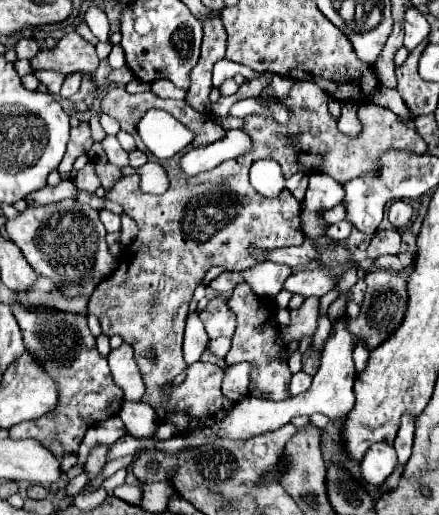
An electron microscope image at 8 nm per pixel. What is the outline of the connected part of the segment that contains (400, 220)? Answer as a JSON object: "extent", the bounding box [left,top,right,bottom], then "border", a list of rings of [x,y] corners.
{"extent":[390,200,412,228],"border":[[[396,200],[392,206],[390,206],[390,222],[396,226],[396,228],[404,228],[410,218],[412,218],[412,206],[408,202],[402,202],[402,200]]]}

